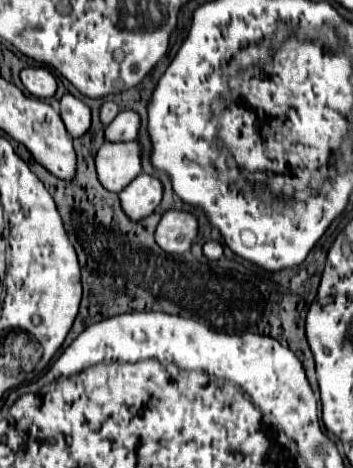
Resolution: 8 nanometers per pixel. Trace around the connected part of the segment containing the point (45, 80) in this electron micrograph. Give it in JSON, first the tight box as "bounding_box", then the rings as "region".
{"bounding_box":[20,67,58,99],"region":[[[44,67],[22,69],[20,79],[22,79],[22,85],[28,89],[28,93],[38,99],[50,99],[50,97],[54,97],[54,93],[58,89],[54,75]]]}

